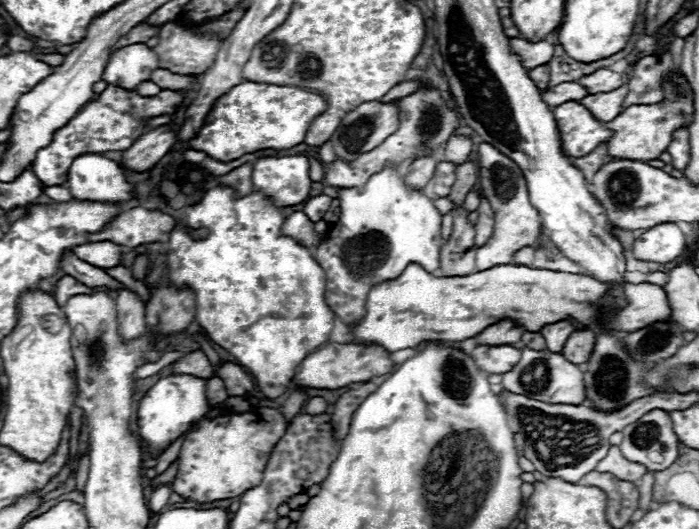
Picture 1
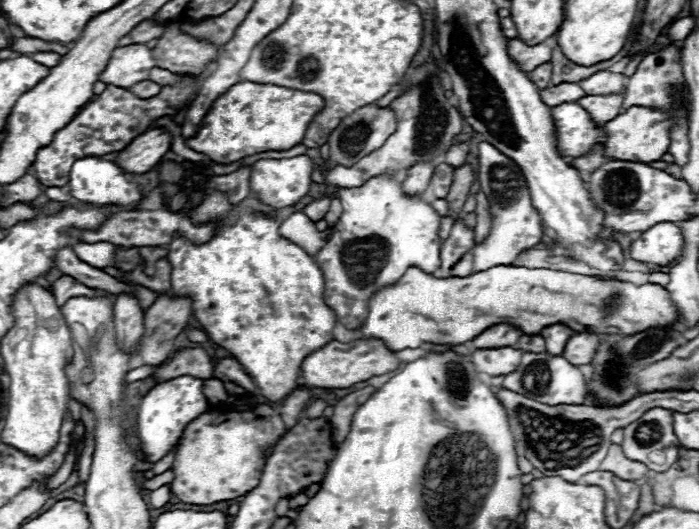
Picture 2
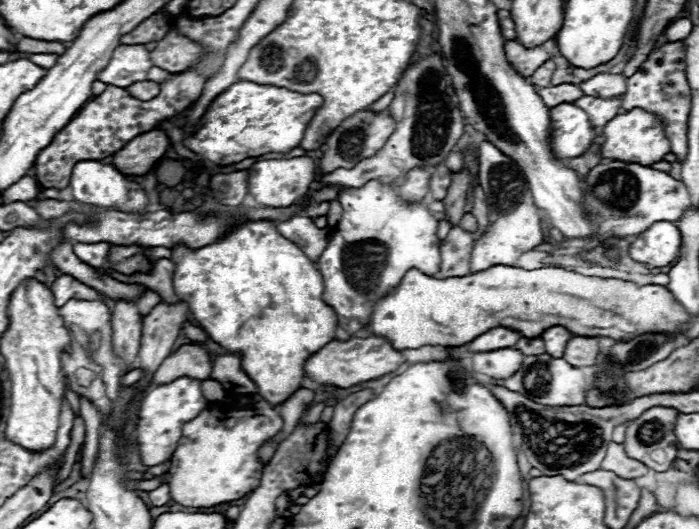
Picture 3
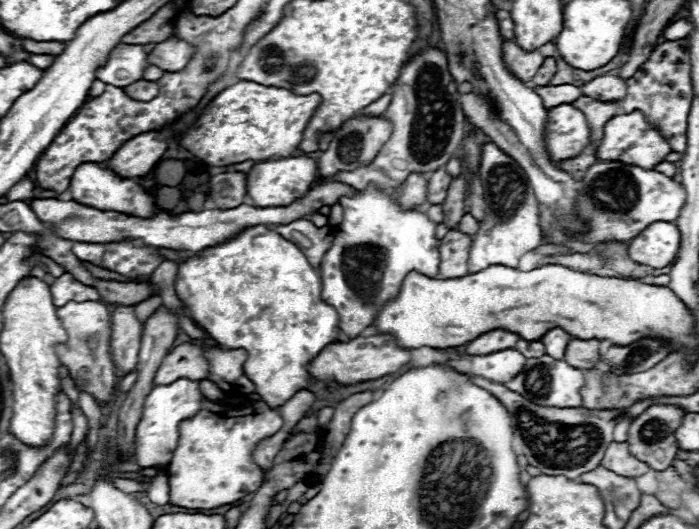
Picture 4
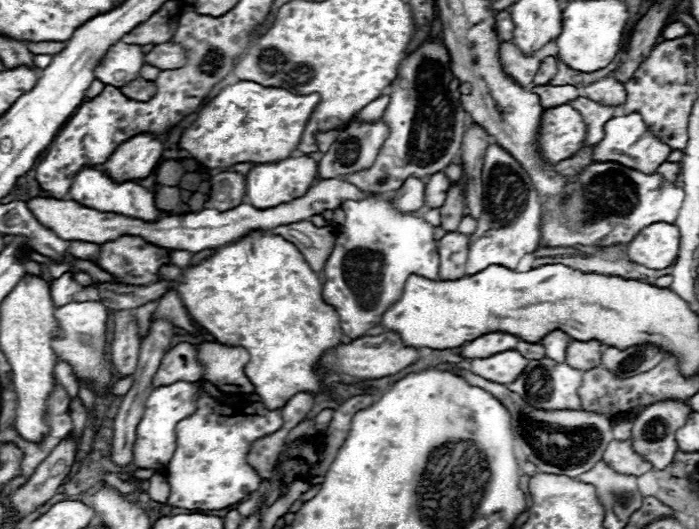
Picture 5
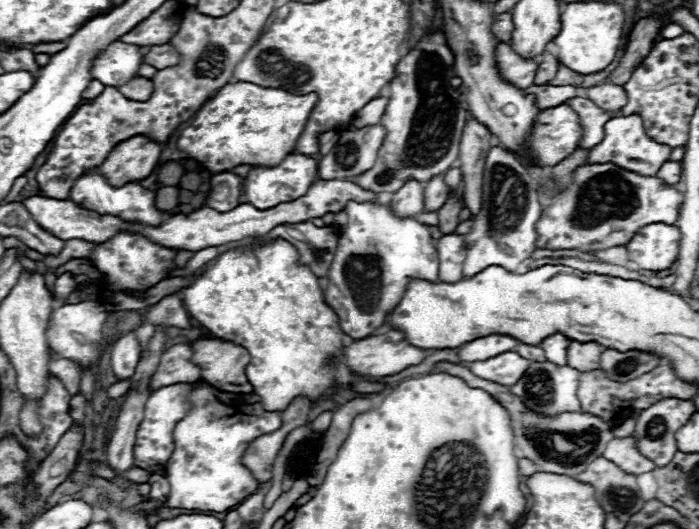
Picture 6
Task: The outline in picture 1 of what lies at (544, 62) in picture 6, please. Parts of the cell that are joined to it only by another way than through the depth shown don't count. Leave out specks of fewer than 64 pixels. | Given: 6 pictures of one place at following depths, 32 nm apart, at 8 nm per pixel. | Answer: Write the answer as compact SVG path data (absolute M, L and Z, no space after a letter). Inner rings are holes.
M546 64L530 70L528 76L530 76L530 80L532 80L540 90L546 90L546 88L550 86L550 84L548 84L548 82L550 82L550 68L548 68Z

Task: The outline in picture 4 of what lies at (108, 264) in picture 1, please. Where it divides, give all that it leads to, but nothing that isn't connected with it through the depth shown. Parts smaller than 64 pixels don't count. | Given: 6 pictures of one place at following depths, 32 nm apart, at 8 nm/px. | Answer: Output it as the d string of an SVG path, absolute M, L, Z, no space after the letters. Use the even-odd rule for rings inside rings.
M74 242L72 244L72 252L76 258L92 262L96 266L100 266L102 254L104 254L104 244L90 244L90 242Z

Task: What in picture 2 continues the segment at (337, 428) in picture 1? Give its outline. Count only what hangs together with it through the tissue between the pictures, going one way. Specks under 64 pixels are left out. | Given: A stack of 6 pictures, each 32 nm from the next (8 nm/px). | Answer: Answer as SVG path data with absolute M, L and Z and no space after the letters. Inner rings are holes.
M366 386L362 390L356 390L348 396L344 396L336 406L334 406L334 416L330 418L332 424L332 440L336 440L336 446L344 442L344 438L350 432L350 422L354 412L358 410L360 404L364 404L364 400L368 400L368 396L374 394L372 386Z

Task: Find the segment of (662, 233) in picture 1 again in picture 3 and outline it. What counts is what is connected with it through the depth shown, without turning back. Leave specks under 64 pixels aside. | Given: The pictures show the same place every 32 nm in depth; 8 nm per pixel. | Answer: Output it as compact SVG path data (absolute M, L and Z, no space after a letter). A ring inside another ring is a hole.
M656 222L630 244L630 258L654 268L668 266L680 254L682 236L676 224Z

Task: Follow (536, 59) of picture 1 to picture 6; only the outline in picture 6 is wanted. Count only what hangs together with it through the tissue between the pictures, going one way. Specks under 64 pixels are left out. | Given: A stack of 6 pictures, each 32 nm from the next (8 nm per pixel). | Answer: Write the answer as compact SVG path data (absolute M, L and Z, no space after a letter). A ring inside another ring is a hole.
M500 42L496 46L496 64L500 68L500 76L514 84L516 88L528 88L534 84L534 74L538 70L536 60L524 60L520 58L510 44Z

